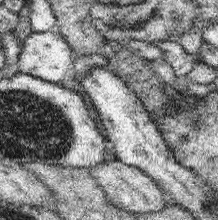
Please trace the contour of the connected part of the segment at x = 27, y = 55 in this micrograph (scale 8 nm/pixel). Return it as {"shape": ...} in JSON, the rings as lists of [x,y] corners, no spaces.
{"shape":[[[32,32],[24,40],[17,65],[21,73],[58,83],[70,75],[74,56],[61,34]]]}

